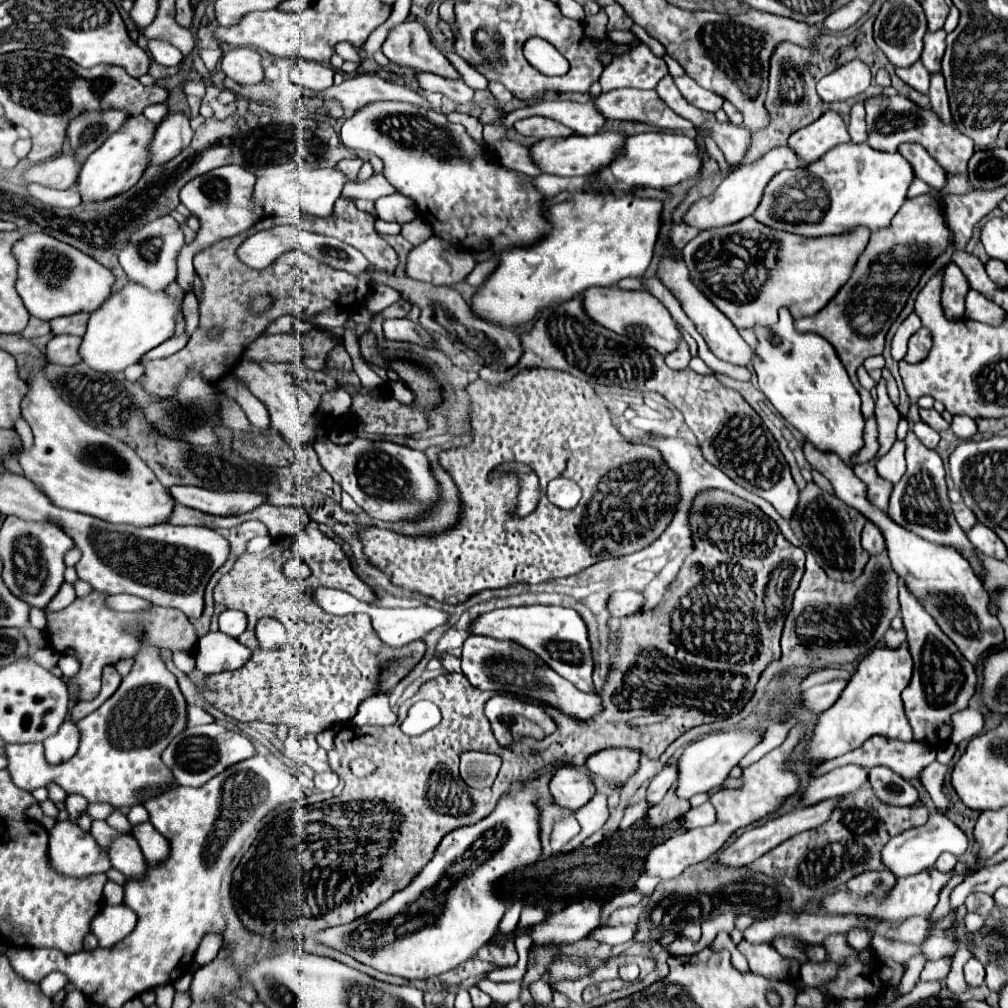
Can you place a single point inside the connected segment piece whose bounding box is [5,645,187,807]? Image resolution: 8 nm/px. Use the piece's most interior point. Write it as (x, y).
(121, 743)

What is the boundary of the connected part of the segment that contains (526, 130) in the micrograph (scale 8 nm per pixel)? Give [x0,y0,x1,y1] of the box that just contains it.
[513,117,573,139]

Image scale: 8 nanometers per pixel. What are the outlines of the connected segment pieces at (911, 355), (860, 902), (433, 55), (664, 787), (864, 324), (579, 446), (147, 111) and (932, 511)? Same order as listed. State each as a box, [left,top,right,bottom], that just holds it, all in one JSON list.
[[905,327,929,363],[819,861,973,927],[381,21,461,79],[645,765,677,807],[795,195,951,419],[359,369,677,605],[143,103,167,125],[887,431,985,581]]

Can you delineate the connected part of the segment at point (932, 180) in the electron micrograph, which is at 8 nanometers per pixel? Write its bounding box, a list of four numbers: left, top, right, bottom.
[899,143,947,191]

